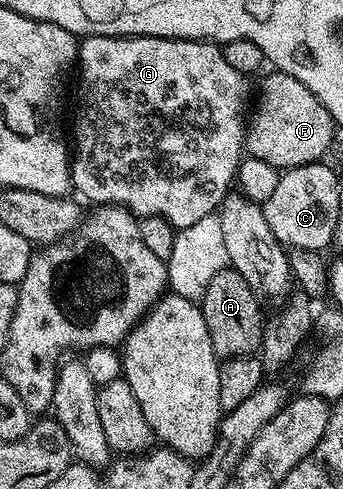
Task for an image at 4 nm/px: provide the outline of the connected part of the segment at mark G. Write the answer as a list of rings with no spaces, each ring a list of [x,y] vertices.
[[[93,34],[85,37],[78,46],[78,67],[80,66],[80,123],[76,126],[76,142],[74,138],[74,157],[71,159],[70,165],[72,167],[72,190],[75,193],[80,193],[81,199],[89,198],[92,204],[119,204],[132,211],[133,214],[139,216],[141,219],[146,217],[164,217],[170,225],[174,226],[177,231],[190,226],[190,224],[197,223],[203,217],[210,217],[215,215],[220,209],[220,203],[230,193],[234,186],[234,179],[237,177],[240,160],[245,153],[245,131],[246,120],[240,116],[240,108],[244,102],[244,78],[235,70],[234,67],[228,63],[228,58],[223,54],[221,47],[214,42],[196,42],[193,38],[115,38],[114,36],[98,36]]]

